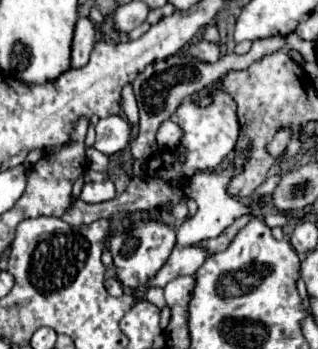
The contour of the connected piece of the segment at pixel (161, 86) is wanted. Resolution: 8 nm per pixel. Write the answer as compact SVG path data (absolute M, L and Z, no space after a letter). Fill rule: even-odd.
M264 38L264 40L256 40L252 44L252 50L244 56L238 56L238 54L228 54L224 58L220 58L218 62L214 64L206 64L206 62L200 62L198 58L192 58L188 54L182 54L182 56L170 56L162 62L152 62L150 66L146 66L140 76L136 76L136 80L132 82L132 88L134 88L134 94L136 94L136 100L138 100L138 108L140 108L140 126L138 126L138 136L134 138L134 142L130 144L130 152L132 152L132 158L148 158L154 148L156 148L156 130L158 126L168 120L174 110L178 108L178 104L186 98L186 96L192 96L194 92L202 90L202 88L208 88L210 84L218 82L226 72L230 70L244 70L248 68L252 62L256 62L258 58L270 54L270 52L276 52L284 48L284 38Z

